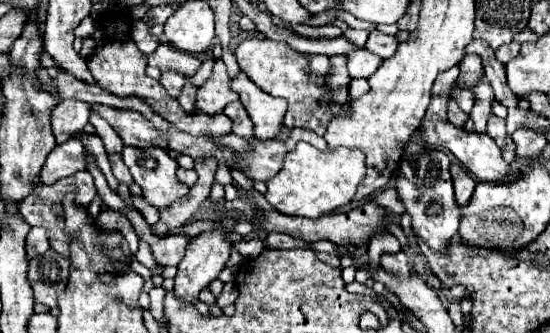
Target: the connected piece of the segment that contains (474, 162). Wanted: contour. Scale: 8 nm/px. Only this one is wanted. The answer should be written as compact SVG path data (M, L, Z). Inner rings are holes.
M451 67L447 71L441 71L441 75L437 75L433 89L431 89L431 105L425 113L420 128L421 141L431 145L433 149L447 149L451 151L471 173L473 177L481 179L481 181L489 181L489 183L499 183L509 175L509 163L503 161L501 157L501 149L493 143L493 139L485 133L467 133L465 127L455 127L449 123L447 119L447 103L449 103L449 91L455 83L455 79L459 77L459 67ZM441 145L441 147L439 147Z

